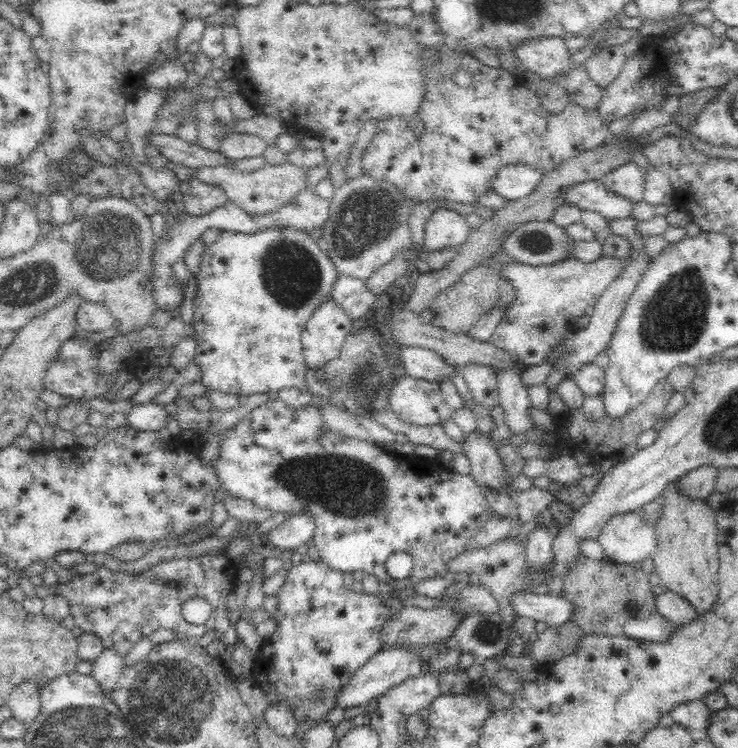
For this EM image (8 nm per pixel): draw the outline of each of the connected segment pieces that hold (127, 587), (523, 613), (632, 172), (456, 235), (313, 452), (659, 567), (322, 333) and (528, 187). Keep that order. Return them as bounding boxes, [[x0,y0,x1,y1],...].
[[61,550,239,655],[510,593,572,625],[601,160,645,203],[424,206,471,250],[213,396,495,590],[652,482,719,616],[302,296,353,368],[492,163,542,201]]

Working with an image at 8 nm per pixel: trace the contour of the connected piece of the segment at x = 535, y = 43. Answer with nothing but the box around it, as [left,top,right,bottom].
[513,37,575,80]

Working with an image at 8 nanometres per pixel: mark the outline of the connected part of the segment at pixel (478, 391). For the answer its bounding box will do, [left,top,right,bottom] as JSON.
[462,364,499,408]

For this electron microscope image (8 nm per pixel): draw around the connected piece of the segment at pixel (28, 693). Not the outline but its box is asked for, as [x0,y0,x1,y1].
[6,683,40,725]

